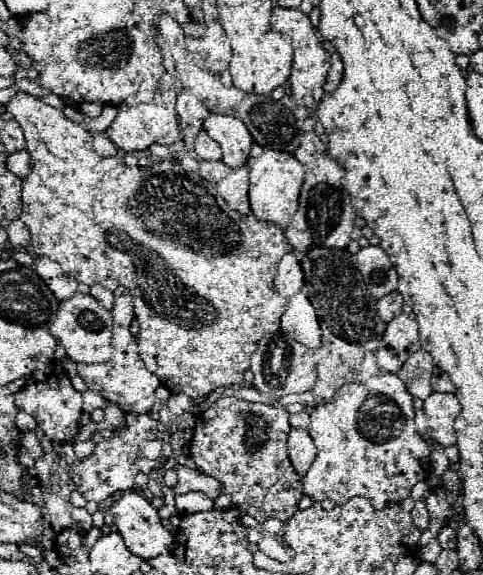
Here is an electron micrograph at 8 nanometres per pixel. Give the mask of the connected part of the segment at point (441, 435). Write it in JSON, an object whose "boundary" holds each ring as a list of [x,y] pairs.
{"boundary":[[[432,391],[428,399],[424,401],[424,415],[428,417],[430,425],[430,437],[446,447],[456,443],[456,433],[454,433],[454,423],[462,411],[458,399],[454,393],[436,393]]]}

